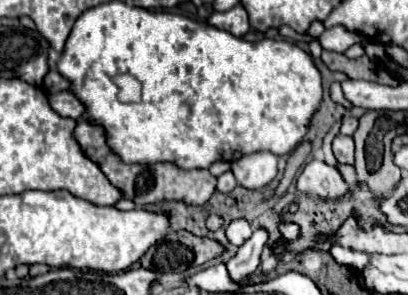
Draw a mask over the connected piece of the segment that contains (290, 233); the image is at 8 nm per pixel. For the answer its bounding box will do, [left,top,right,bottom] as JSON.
[279,221,299,241]

